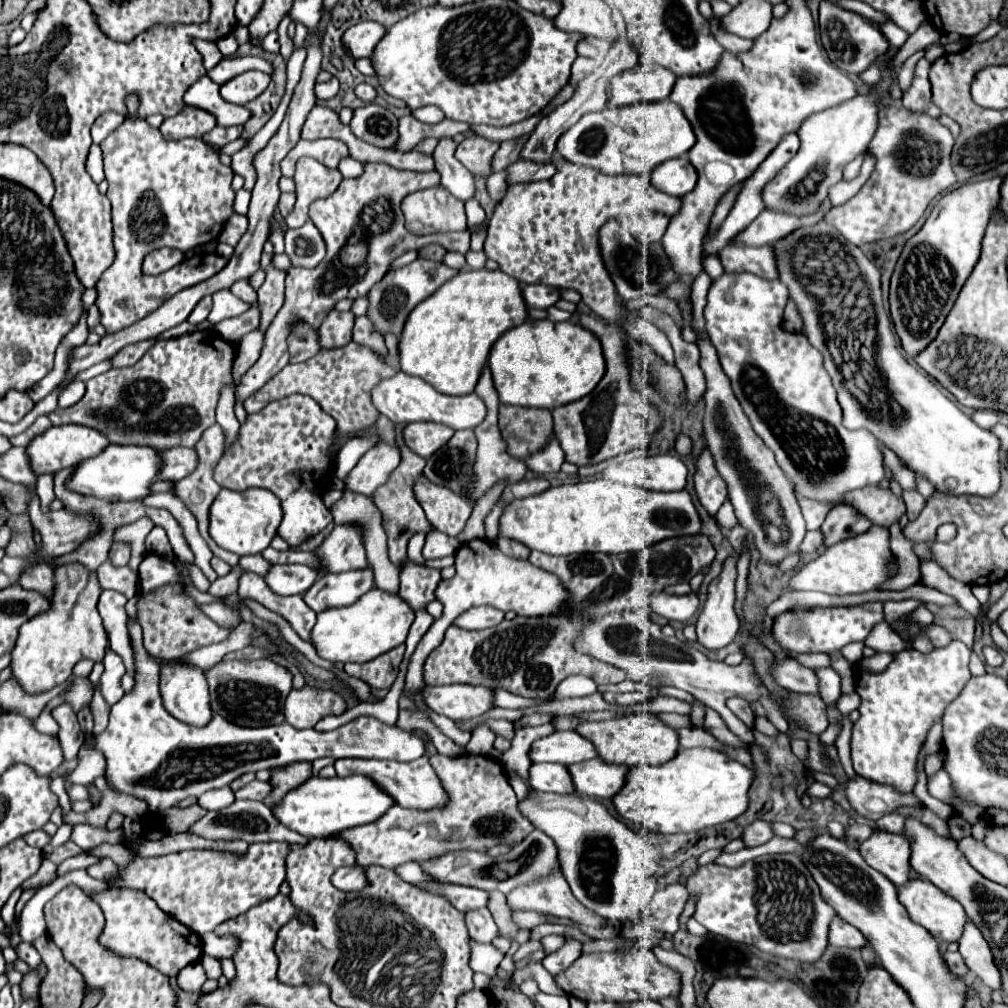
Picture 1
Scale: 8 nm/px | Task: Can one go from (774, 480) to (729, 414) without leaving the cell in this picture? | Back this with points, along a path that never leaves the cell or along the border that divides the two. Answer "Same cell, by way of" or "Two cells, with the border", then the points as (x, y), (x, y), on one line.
Same cell, by way of (746, 445)

